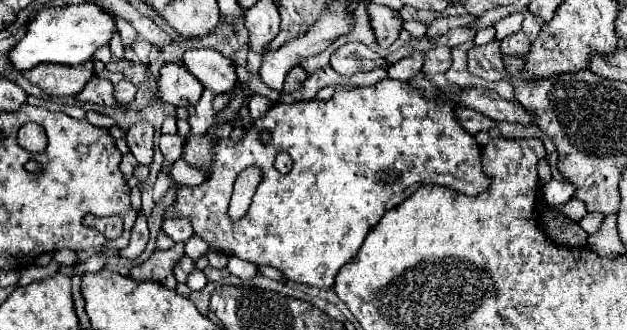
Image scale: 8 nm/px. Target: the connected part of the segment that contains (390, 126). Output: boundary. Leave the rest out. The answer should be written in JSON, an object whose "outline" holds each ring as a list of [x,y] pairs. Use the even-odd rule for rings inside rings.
{"outline":[[[382,79],[378,81],[376,85],[370,85],[370,87],[354,87],[354,89],[336,89],[334,97],[328,99],[328,101],[320,101],[320,99],[312,99],[312,101],[300,101],[300,103],[294,103],[294,105],[284,105],[284,103],[274,103],[274,107],[254,123],[254,127],[244,135],[242,141],[234,143],[230,139],[220,139],[216,145],[212,145],[212,139],[210,135],[202,137],[202,135],[196,135],[192,137],[186,147],[184,147],[184,153],[182,153],[182,159],[186,159],[192,167],[196,169],[202,169],[208,173],[208,179],[202,183],[202,185],[196,185],[196,187],[182,187],[178,191],[178,197],[176,197],[176,203],[166,211],[166,219],[172,219],[172,217],[188,217],[190,223],[194,225],[194,233],[198,237],[202,237],[206,243],[214,245],[218,251],[230,255],[238,255],[240,259],[244,261],[250,261],[250,263],[256,263],[256,265],[272,265],[276,269],[280,269],[284,273],[284,277],[292,283],[304,283],[304,285],[312,285],[312,287],[318,287],[318,289],[332,289],[334,285],[334,277],[336,277],[336,271],[340,271],[342,265],[348,263],[348,259],[352,259],[356,255],[356,251],[360,249],[360,245],[364,243],[368,231],[382,219],[382,215],[394,207],[398,207],[404,199],[408,199],[418,187],[422,185],[442,185],[442,187],[448,187],[456,193],[464,193],[464,195],[478,195],[482,191],[486,191],[486,187],[490,185],[490,179],[488,175],[484,173],[482,169],[482,147],[476,143],[474,135],[470,135],[468,131],[464,131],[464,127],[456,121],[456,115],[454,115],[454,105],[450,101],[440,101],[440,99],[424,99],[420,95],[420,91],[412,89],[412,85],[408,81],[398,81],[398,79]],[[268,131],[270,133],[270,141],[264,143],[260,141],[260,133]],[[278,151],[288,151],[294,165],[292,165],[292,171],[282,175],[276,171],[274,167],[274,157]],[[248,167],[258,167],[262,171],[262,179],[256,187],[256,193],[254,193],[254,199],[252,199],[252,205],[250,209],[246,211],[246,215],[240,219],[240,221],[232,221],[228,217],[228,203],[230,203],[230,197],[232,197],[232,187],[234,187],[234,181],[238,177],[240,171],[248,169]]]}

